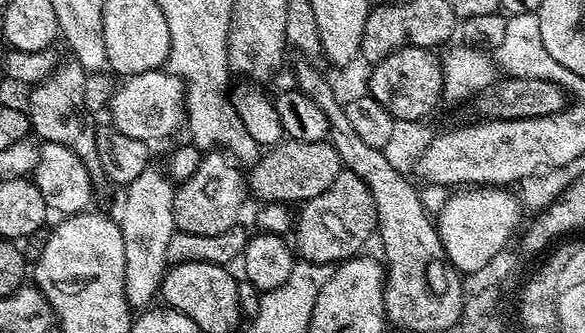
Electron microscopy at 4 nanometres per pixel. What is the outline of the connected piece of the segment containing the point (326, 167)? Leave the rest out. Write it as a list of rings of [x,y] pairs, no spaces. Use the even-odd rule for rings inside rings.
[[[287,139],[263,153],[249,170],[251,172],[246,176],[247,189],[258,201],[303,204],[318,197],[335,181],[342,171],[342,163],[329,141],[310,143]]]

